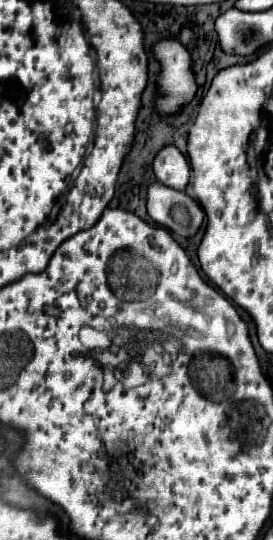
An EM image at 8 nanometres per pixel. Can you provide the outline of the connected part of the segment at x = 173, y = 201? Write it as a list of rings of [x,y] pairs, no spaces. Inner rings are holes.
[[[160,181],[148,185],[146,207],[154,223],[182,237],[194,235],[204,221],[204,211],[192,197]]]

